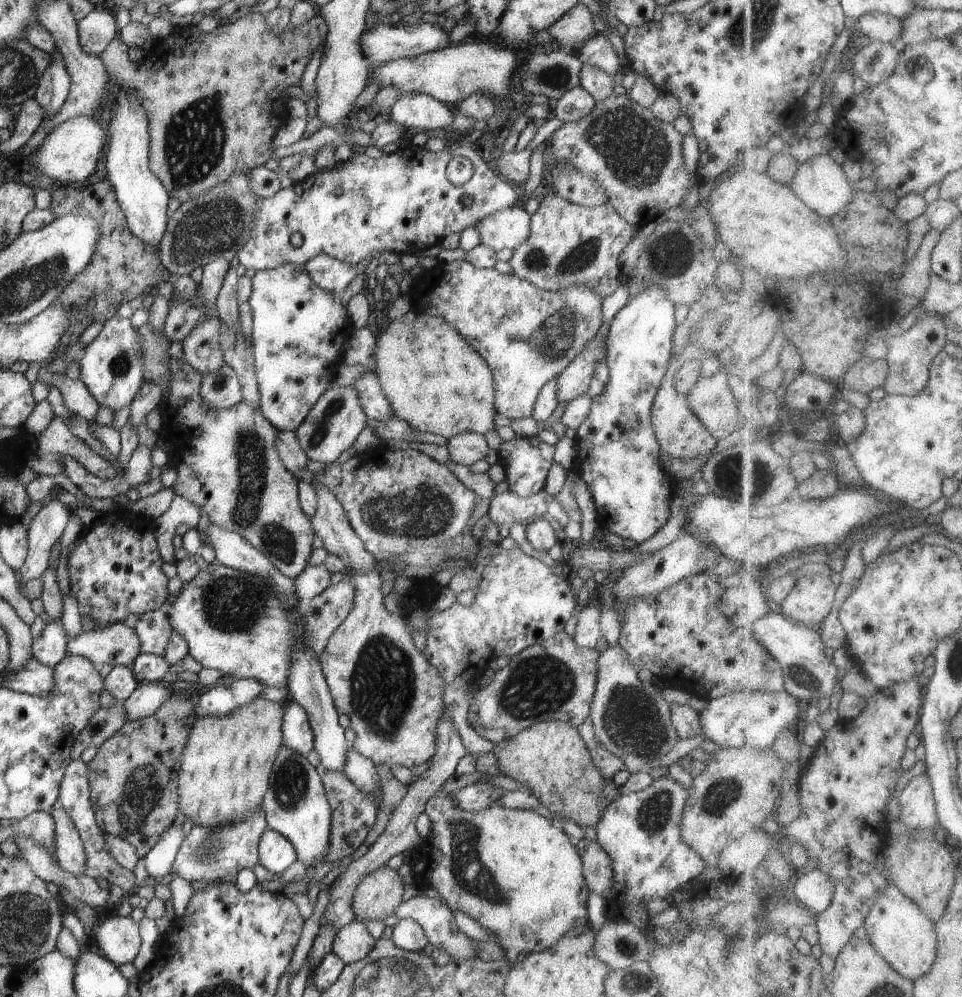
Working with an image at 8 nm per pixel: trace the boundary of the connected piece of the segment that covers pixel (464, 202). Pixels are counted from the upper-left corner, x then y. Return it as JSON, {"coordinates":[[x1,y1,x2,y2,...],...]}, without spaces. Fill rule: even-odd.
{"coordinates":[[459,143,445,146,439,151,430,151,424,147,402,147,391,154,383,154,377,160,356,149,346,162,336,165,334,169,318,171,307,183,281,188,279,192,266,198,258,197,248,240,237,250,236,256,244,268,252,268,257,273,288,263,303,267,320,253,351,265,359,263,365,256,376,256,385,252,417,255,431,246,440,244,453,232,462,232,465,228,474,227,484,217,514,204,523,203,524,186,508,182,496,172,493,164,484,162,485,156,480,156,478,148,466,144,462,146],[457,155,468,158,474,167,470,180,460,186,448,181,445,171,448,162],[296,232,303,238,300,246,293,246,290,240]]}

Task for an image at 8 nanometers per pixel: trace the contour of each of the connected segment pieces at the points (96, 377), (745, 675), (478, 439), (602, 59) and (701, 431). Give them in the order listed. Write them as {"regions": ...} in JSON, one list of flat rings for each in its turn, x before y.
{"regions":[[[114,316,104,322,104,328,97,338,83,348,79,358,79,379,100,407,118,411,129,406,145,381,142,355,137,329,132,326,131,320]],[[700,573,683,578,656,595,627,600,623,604,620,646,628,653,638,672,646,668,653,672,655,679,666,680,668,685,693,692,707,702,733,692,786,691,784,665,759,641,755,628,747,632,745,626,737,627,724,616,719,600,726,587,720,586,717,581,715,577]],[[461,432,451,436,446,445,451,460,459,465,472,466,478,460,484,460,490,448,484,435,475,432]],[[596,33,590,40,587,40,578,50,577,57,584,65,592,65,607,72,612,78,620,74,620,59,616,50,605,33]],[[674,370,666,372,666,378,657,390,651,408,651,423,661,452,672,458,682,460,693,459,702,455,710,456,711,450,718,444,719,440,704,428,700,419,688,406,686,396,680,394,676,387,672,386,675,374]]]}

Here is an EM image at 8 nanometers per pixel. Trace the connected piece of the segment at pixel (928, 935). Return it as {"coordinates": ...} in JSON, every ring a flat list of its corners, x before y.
{"coordinates":[[895,882,880,897,880,900,873,908,872,914,868,917,865,927,870,934,870,940,901,975,916,980,932,972,936,961,939,959,940,943,939,932,936,930,937,926,934,924,934,920,928,916,928,913]]}

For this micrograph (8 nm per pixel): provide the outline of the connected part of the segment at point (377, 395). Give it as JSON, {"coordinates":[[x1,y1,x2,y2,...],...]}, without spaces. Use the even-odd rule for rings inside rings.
{"coordinates":[[366,371,351,386,359,393,359,403,368,421,381,421,393,415,392,407,374,371]]}

